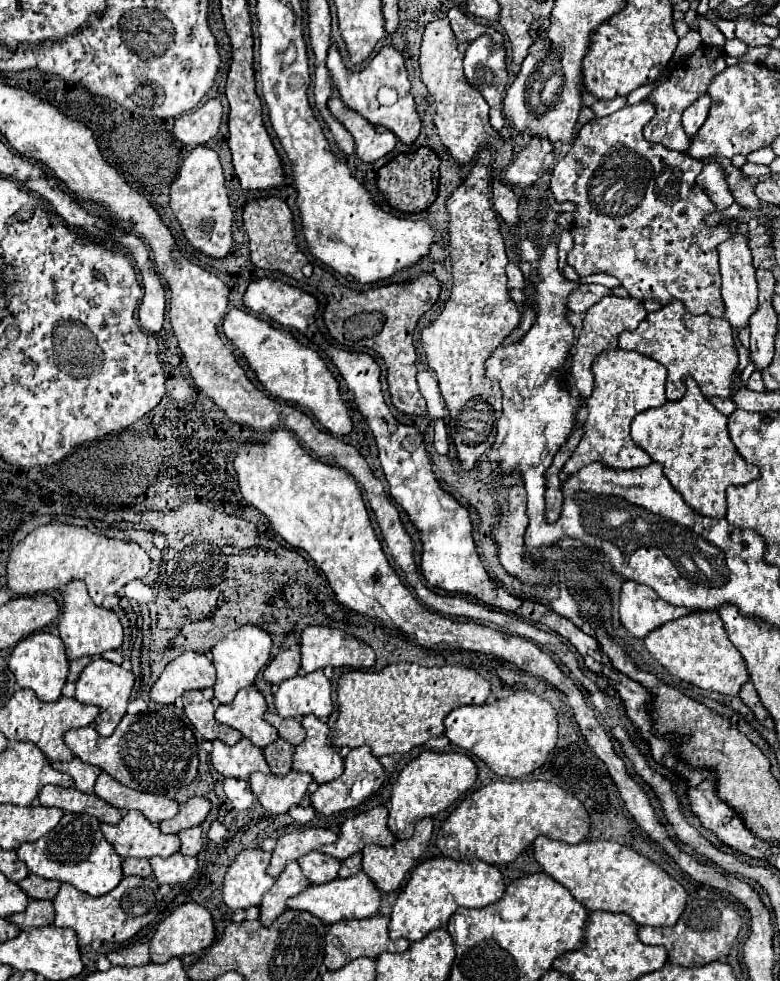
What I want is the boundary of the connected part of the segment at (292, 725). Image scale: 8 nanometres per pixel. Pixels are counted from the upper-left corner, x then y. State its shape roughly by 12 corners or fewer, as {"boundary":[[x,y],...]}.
{"boundary":[[277,713],[265,719],[283,739],[305,739],[299,719],[285,719]]}

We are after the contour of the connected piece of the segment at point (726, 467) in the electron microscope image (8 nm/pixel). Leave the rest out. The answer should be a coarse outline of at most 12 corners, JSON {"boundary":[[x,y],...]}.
{"boundary":[[685,395],[635,415],[633,441],[687,505],[725,517],[729,485],[759,477],[727,417]]}

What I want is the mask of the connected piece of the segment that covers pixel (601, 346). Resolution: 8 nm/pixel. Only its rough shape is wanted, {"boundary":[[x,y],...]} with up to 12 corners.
{"boundary":[[607,295],[585,319],[571,355],[581,397],[593,389],[593,359],[617,349],[647,311],[633,297]]}

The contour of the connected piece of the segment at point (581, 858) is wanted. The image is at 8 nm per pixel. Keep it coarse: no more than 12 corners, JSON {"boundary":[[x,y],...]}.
{"boundary":[[539,837],[535,859],[589,911],[669,927],[687,891],[613,841]]}

